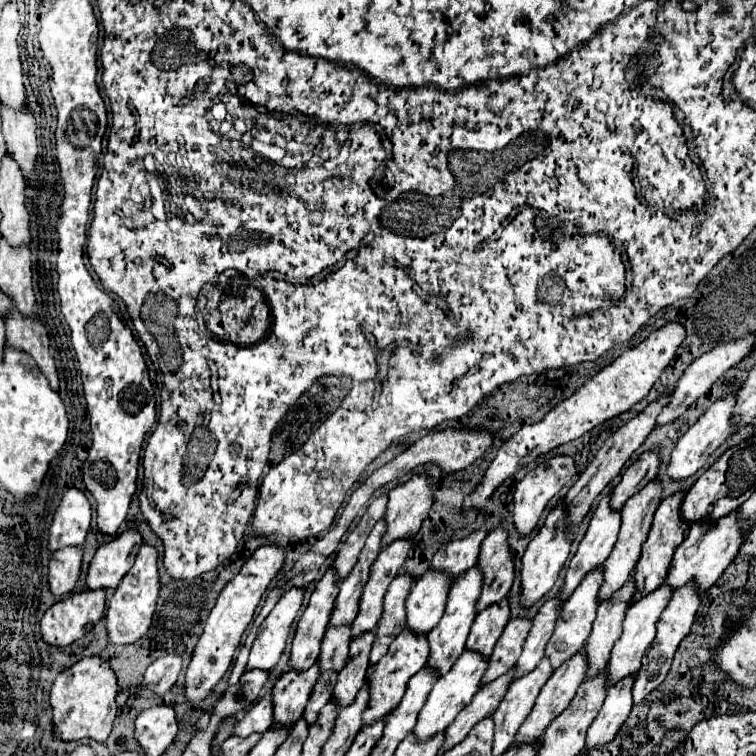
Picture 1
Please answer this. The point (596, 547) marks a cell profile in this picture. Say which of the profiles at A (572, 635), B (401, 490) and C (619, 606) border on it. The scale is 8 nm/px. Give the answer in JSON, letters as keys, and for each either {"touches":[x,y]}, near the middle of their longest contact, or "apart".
{"A":{"touches":[583,578]},"B":"apart","C":"apart"}

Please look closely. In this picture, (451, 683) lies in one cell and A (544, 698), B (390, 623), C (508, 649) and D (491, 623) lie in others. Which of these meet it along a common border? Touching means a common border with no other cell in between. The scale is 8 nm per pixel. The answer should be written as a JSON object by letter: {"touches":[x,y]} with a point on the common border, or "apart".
{"A":"apart","B":"apart","C":{"touches":[486,670]},"D":{"touches":[477,651]}}

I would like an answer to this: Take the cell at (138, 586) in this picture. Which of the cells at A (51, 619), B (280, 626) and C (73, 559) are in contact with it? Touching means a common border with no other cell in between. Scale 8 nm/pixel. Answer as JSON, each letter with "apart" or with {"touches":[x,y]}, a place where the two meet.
{"A":{"touches":[105,604]},"B":"apart","C":"apart"}

